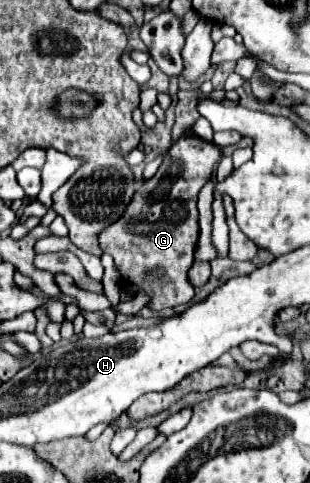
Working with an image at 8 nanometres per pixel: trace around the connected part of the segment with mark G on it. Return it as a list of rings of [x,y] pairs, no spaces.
[[[197,135],[181,137],[165,153],[155,177],[135,191],[121,219],[97,235],[101,251],[115,259],[115,265],[123,275],[123,287],[135,293],[143,289],[149,291],[153,297],[149,307],[153,311],[185,305],[195,295],[187,273],[193,265],[193,251],[199,239],[197,193],[211,177],[217,161],[217,145],[203,141]]]

